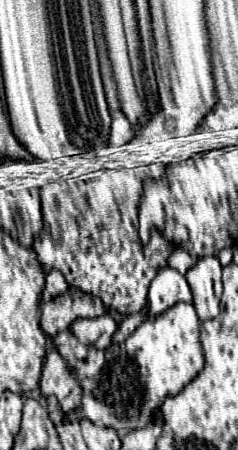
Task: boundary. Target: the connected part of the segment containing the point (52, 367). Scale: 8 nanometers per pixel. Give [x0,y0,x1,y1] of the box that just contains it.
[39,351,79,413]

